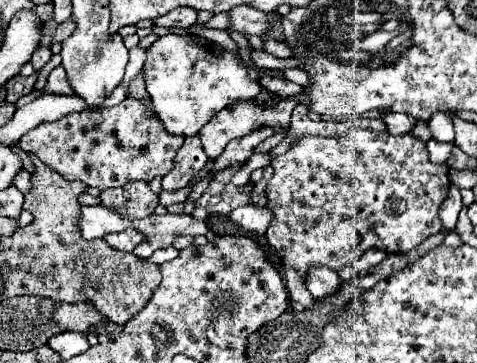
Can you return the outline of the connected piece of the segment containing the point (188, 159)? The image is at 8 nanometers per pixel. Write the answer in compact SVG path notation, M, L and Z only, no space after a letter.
M186 136L184 144L176 152L174 168L162 178L162 190L174 192L190 184L192 178L200 174L200 170L206 166L208 158L204 154L202 142L198 136Z

